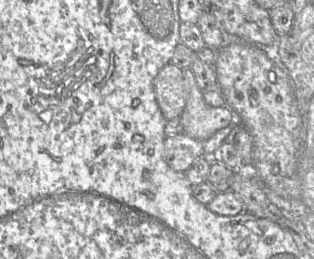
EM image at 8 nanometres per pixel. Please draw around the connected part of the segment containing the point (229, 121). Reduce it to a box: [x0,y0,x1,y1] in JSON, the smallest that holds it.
[180,69,240,143]

